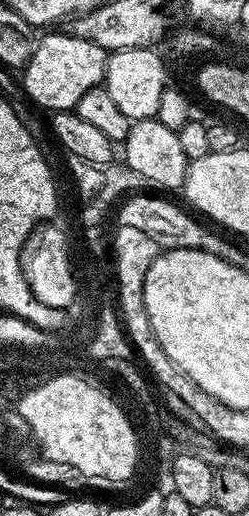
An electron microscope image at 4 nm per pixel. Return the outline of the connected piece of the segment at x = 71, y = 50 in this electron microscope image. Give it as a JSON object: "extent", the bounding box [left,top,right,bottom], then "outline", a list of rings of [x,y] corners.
{"extent":[22,32,108,112],"outline":[[[70,32],[47,34],[35,44],[35,51],[22,67],[23,90],[46,112],[74,111],[75,105],[107,76],[108,51]]]}

